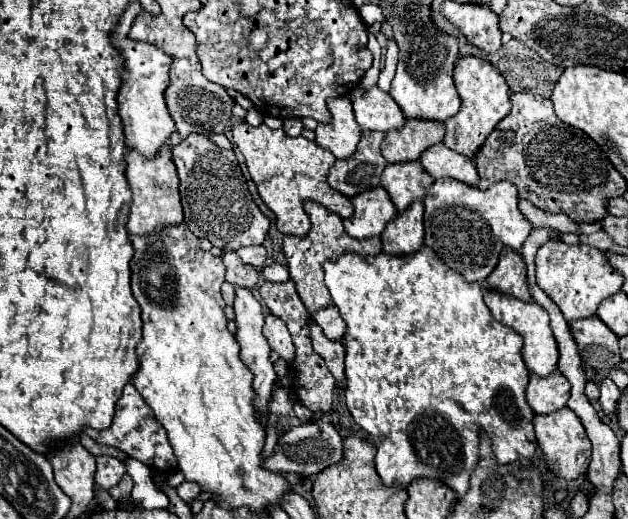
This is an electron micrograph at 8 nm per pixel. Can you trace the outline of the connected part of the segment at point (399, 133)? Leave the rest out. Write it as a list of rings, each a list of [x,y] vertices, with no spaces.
[[[407,119],[405,127],[385,133],[381,143],[381,155],[389,163],[417,161],[421,151],[443,141],[445,127],[443,123],[431,119]]]

